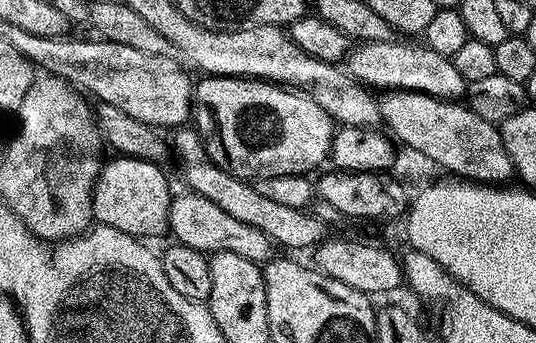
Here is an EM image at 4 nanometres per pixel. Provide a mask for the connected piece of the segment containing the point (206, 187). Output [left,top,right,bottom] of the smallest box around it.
[173,126,329,250]

